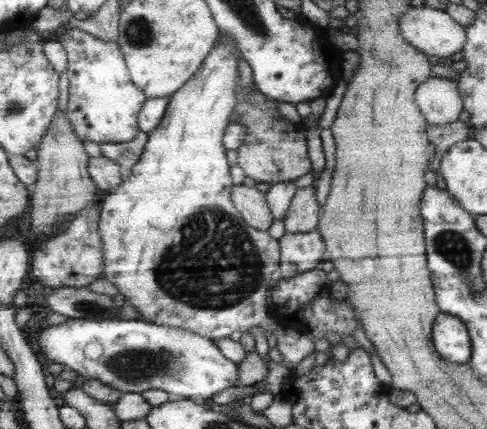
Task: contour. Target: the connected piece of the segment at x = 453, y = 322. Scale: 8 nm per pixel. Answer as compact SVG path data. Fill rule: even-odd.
M440 312L433 326L433 341L440 357L464 365L470 359L467 325L457 316Z

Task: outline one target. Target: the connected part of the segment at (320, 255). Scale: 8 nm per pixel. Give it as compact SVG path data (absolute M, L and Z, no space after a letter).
M317 228L305 233L285 233L279 239L279 244L280 279L316 269L318 263L323 262L327 256L324 239Z

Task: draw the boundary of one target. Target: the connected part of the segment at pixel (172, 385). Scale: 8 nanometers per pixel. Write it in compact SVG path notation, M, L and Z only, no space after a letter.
M70 318L66 323L42 329L39 344L46 360L72 369L80 377L99 380L122 392L141 393L144 390L158 389L167 392L170 401L202 398L202 402L208 402L208 398L212 398L214 394L239 382L239 364L228 360L212 339L189 330L154 324L142 319Z

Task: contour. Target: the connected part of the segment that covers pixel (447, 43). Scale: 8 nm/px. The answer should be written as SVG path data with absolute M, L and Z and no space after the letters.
M413 6L400 17L399 27L406 39L428 56L450 57L466 46L465 26L444 9Z

